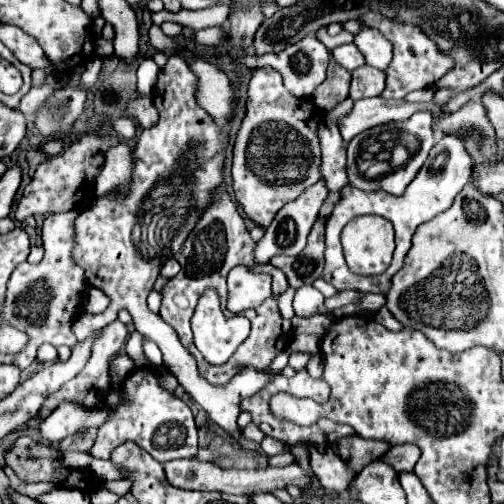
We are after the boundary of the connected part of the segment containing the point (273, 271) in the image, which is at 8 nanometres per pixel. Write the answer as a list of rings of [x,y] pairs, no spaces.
[[[265,264],[265,272],[273,276],[273,296],[277,296],[279,292],[283,292],[283,290],[289,286],[289,284],[287,284],[287,278],[285,278],[285,274],[283,274],[281,270],[277,270],[275,266],[271,266],[271,264]]]

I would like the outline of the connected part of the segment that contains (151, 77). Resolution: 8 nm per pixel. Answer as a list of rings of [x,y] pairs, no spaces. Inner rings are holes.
[[[143,58],[139,62],[139,68],[137,68],[137,90],[139,90],[139,94],[151,96],[153,86],[157,82],[157,74],[159,74],[159,66],[151,58]]]

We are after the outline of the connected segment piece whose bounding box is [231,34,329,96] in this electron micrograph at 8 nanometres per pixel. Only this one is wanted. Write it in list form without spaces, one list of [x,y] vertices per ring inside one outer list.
[[[315,34],[305,36],[303,40],[299,40],[297,44],[285,48],[279,54],[265,54],[265,56],[245,55],[240,61],[231,60],[232,63],[241,62],[241,65],[253,69],[255,66],[271,66],[275,68],[285,82],[285,88],[293,94],[293,96],[311,96],[315,92],[315,88],[321,84],[321,80],[325,80],[327,76],[327,66],[329,66],[329,50],[317,40]]]

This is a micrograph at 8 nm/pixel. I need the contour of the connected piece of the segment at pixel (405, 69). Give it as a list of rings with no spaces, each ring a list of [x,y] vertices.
[[[373,12],[361,16],[359,22],[379,30],[393,44],[393,60],[389,64],[389,70],[385,70],[387,80],[385,80],[385,90],[381,92],[383,98],[405,98],[413,90],[429,88],[453,68],[453,58],[441,52],[441,48],[437,48],[437,42],[433,42],[421,28],[413,24],[401,24],[397,20],[389,20]]]

